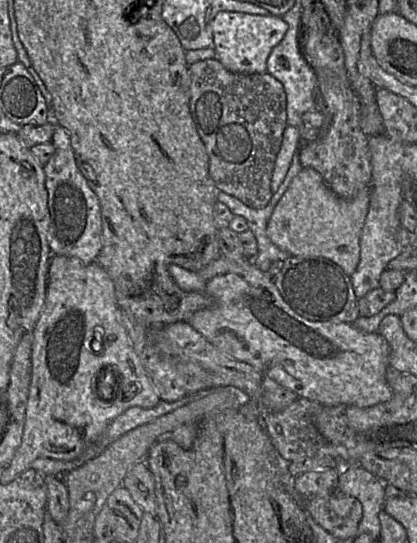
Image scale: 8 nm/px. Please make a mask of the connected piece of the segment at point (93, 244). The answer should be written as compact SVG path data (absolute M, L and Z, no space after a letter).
M56 126L51 143L55 151L43 166L50 217L49 246L53 255L73 257L90 264L96 261L102 249L99 199L77 167L69 134Z

